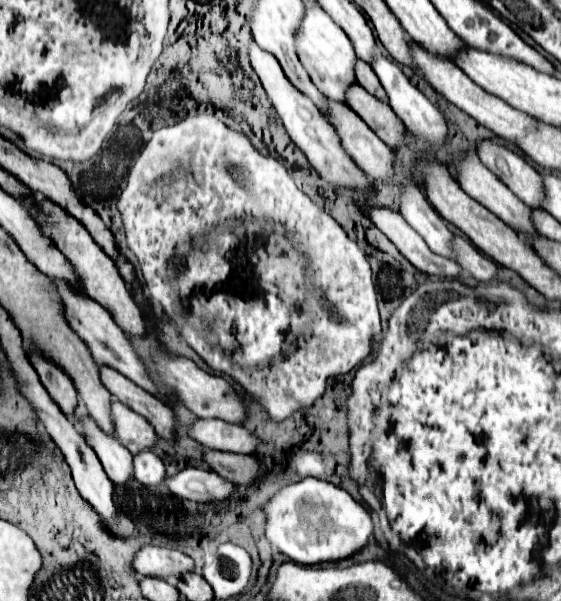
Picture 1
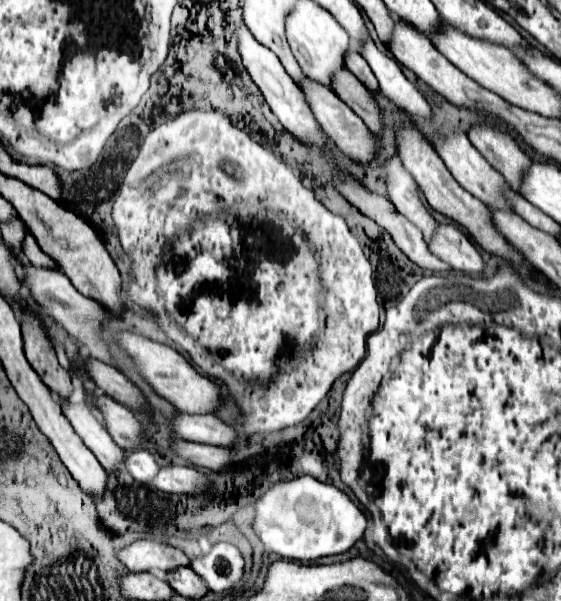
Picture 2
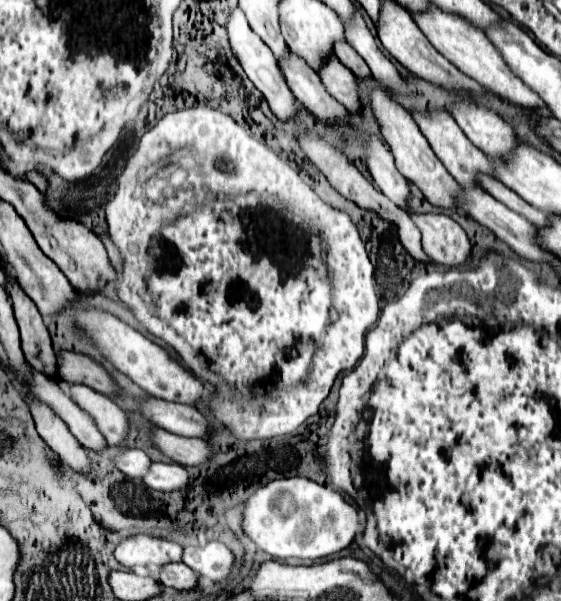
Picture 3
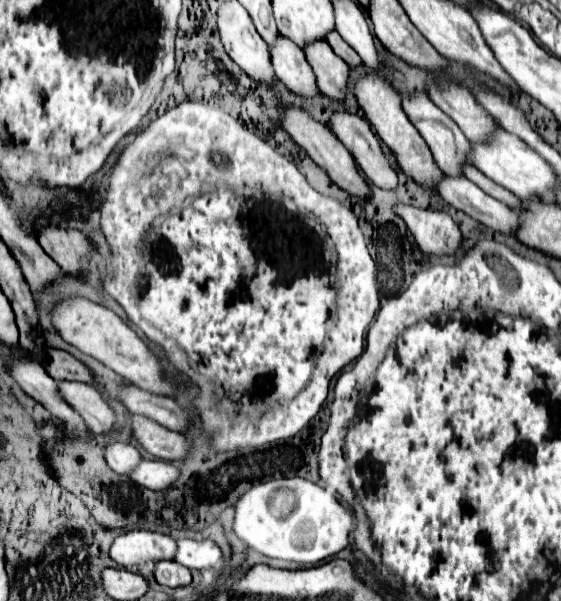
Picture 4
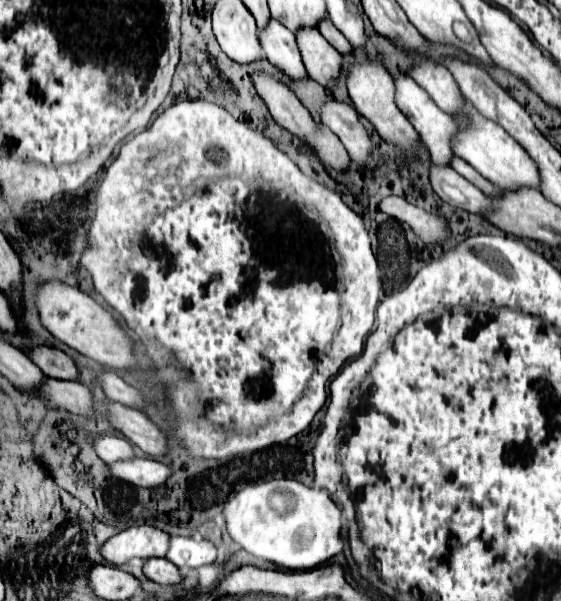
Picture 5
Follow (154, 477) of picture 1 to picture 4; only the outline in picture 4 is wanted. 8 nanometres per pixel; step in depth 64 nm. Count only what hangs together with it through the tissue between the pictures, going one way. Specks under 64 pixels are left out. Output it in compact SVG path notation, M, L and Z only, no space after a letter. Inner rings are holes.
M116 442L116 444L110 444L106 448L106 462L108 462L108 466L114 472L128 474L128 472L132 472L142 462L142 454L132 444Z

